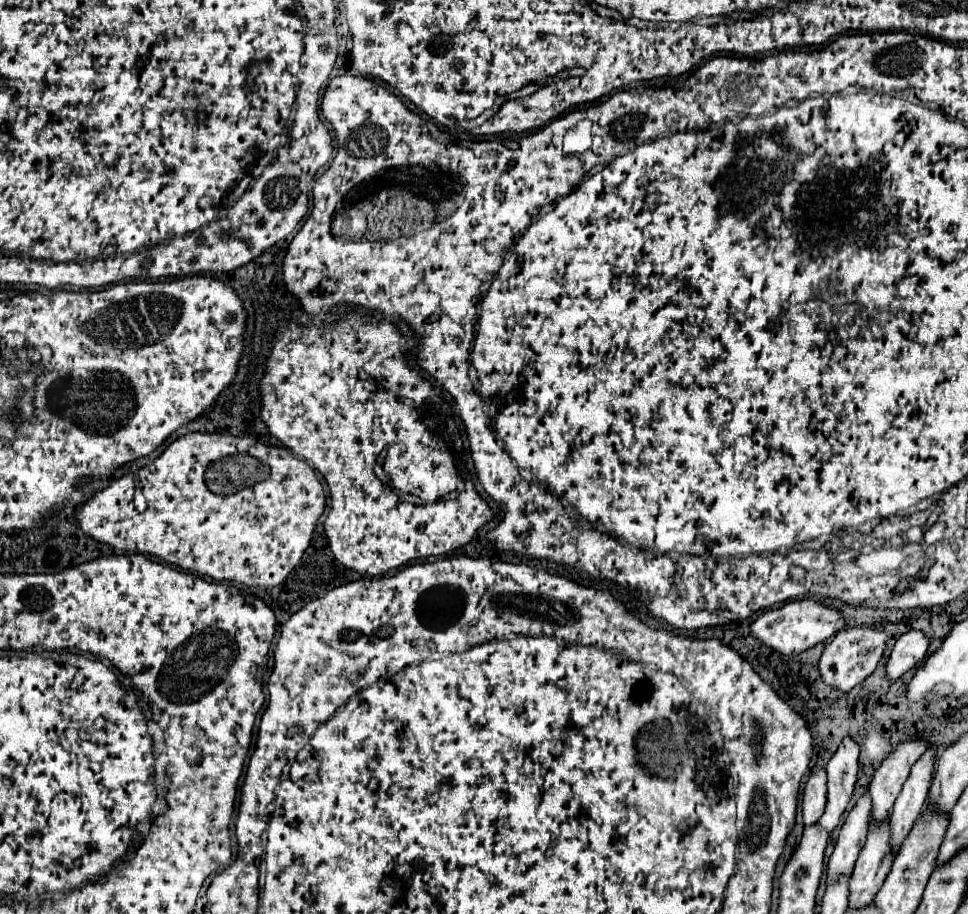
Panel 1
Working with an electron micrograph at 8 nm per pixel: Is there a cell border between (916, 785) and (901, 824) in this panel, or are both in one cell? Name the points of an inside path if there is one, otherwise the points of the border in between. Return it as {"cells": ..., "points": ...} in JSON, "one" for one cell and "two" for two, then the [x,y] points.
{"cells":"one","points":[[911,814]]}

